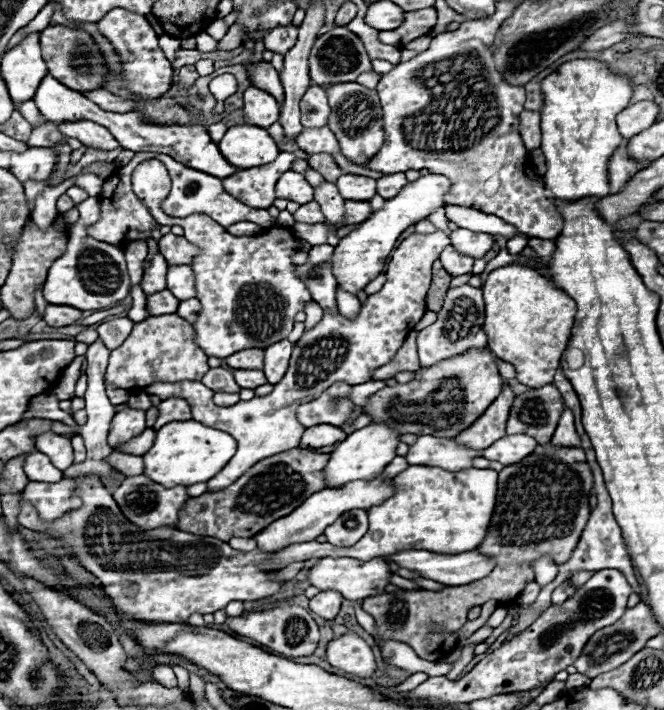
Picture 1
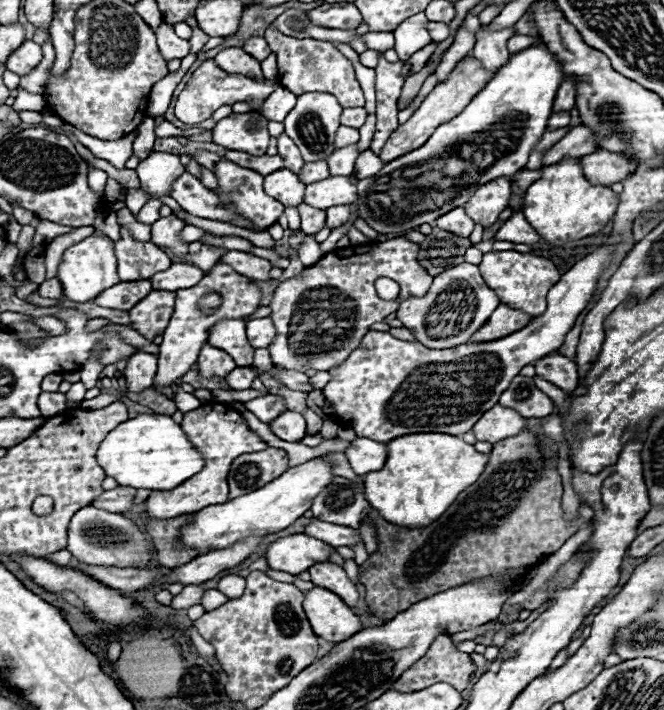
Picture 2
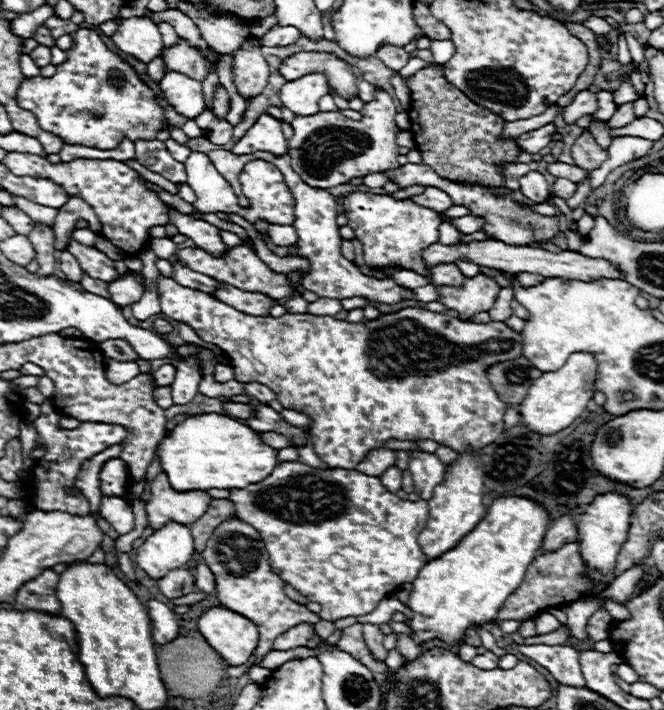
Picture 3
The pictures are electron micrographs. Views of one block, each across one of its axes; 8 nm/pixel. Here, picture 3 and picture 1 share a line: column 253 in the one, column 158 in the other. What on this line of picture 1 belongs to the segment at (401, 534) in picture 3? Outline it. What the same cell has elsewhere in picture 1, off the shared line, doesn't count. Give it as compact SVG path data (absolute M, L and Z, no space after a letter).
M144 474L140 476L132 476L126 478L114 492L114 500L118 502L122 514L134 522L140 528L160 528L160 526L176 526L178 522L178 510L184 506L184 502L188 500L186 488L184 486L174 486L174 488L164 488L152 480L148 480Z

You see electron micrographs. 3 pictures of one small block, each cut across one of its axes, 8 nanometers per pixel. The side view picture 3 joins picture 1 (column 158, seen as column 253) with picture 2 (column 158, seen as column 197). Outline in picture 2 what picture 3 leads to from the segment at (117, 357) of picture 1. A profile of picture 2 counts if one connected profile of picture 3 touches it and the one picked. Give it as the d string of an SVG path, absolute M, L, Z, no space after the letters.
M152 290L134 308L130 308L132 328L148 340L152 340L156 334L162 334L174 312L174 298L174 292Z

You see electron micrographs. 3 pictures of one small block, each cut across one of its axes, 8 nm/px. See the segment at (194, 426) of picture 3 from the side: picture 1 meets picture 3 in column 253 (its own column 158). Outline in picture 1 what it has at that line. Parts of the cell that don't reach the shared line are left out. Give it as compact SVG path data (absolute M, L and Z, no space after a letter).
M196 420L170 422L156 430L156 438L152 448L142 456L144 458L144 474L162 484L164 488L172 486L192 486L198 482L208 482L212 476L226 466L230 456L234 456L236 440L222 432L208 428Z

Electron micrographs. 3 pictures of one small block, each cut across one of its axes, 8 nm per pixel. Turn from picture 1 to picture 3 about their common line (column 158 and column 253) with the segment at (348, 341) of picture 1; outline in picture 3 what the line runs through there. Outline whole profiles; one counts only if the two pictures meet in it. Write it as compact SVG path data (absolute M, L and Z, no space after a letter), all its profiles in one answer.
M250 382L250 384L246 384L244 394L246 394L246 396L250 396L250 398L254 398L254 400L258 400L258 402L262 402L262 404L268 404L270 400L274 400L274 398L276 398L276 396L274 396L274 392L272 392L268 386L258 384L258 382Z

